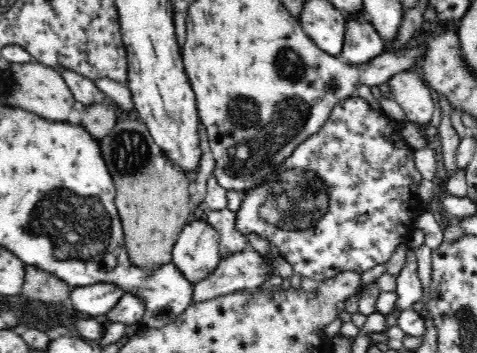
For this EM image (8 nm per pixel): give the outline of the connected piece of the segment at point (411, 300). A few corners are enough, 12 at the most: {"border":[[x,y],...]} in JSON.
{"border":[[407,249],[397,276],[397,304],[412,309],[423,296],[416,249]]}

